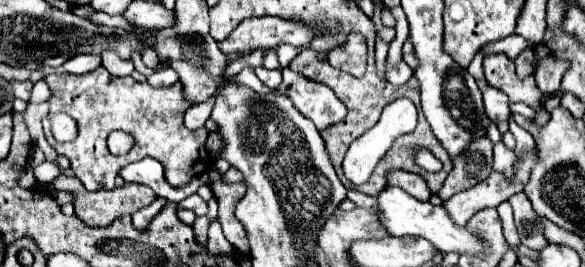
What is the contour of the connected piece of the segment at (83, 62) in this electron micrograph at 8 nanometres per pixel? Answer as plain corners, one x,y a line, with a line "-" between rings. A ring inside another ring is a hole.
79,54
77,58
71,58
57,68
42,66
40,70
45,72
45,74
62,72
71,72
71,74
87,74
87,72
95,70
97,66
101,66
101,58
97,58
97,56
85,56
85,54

